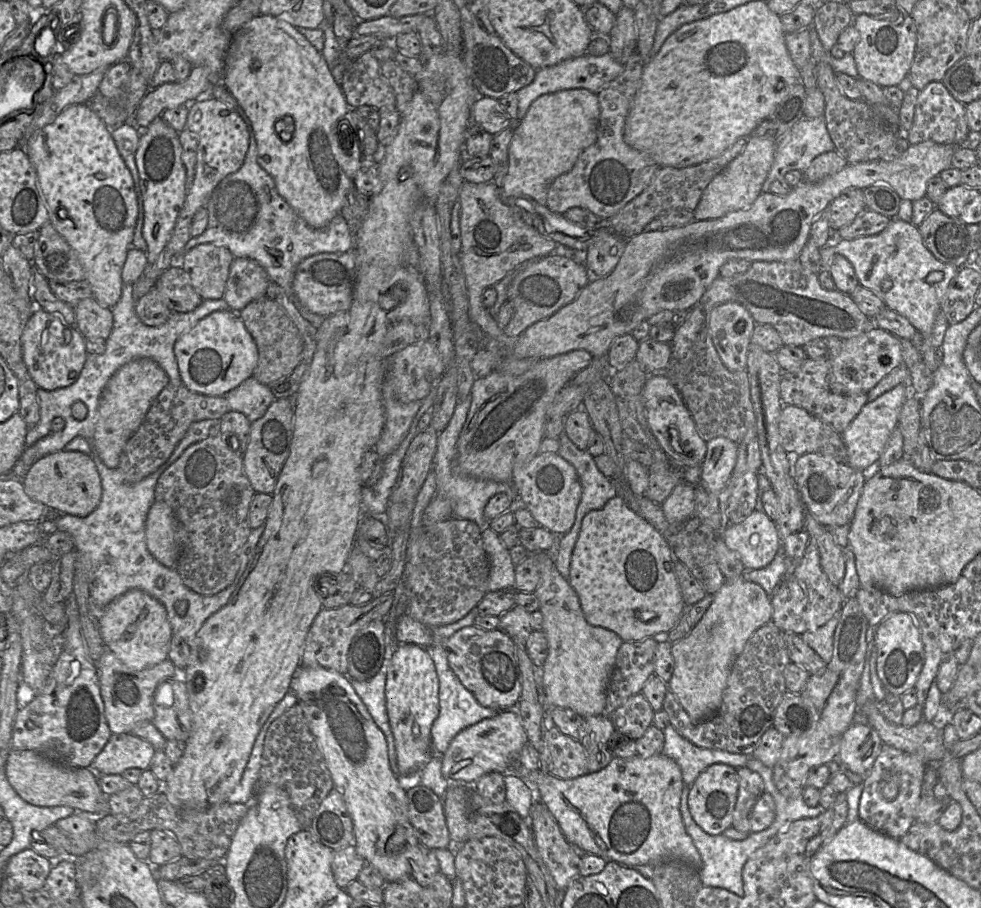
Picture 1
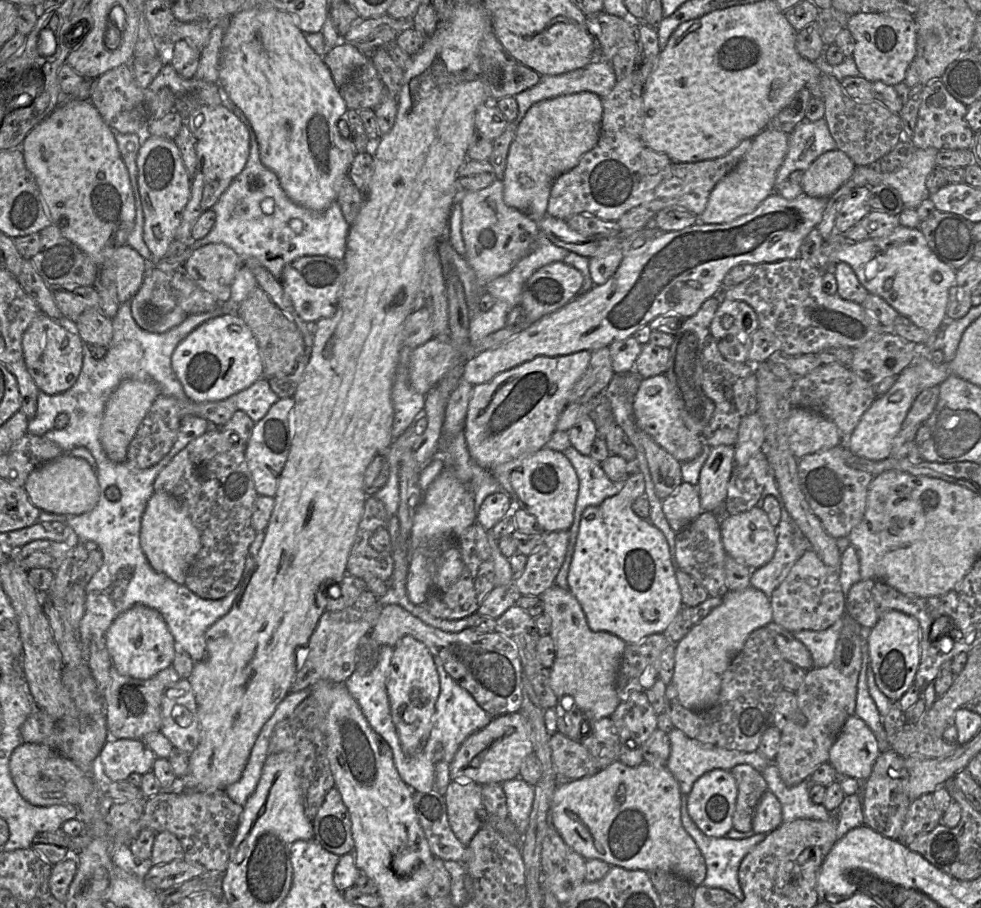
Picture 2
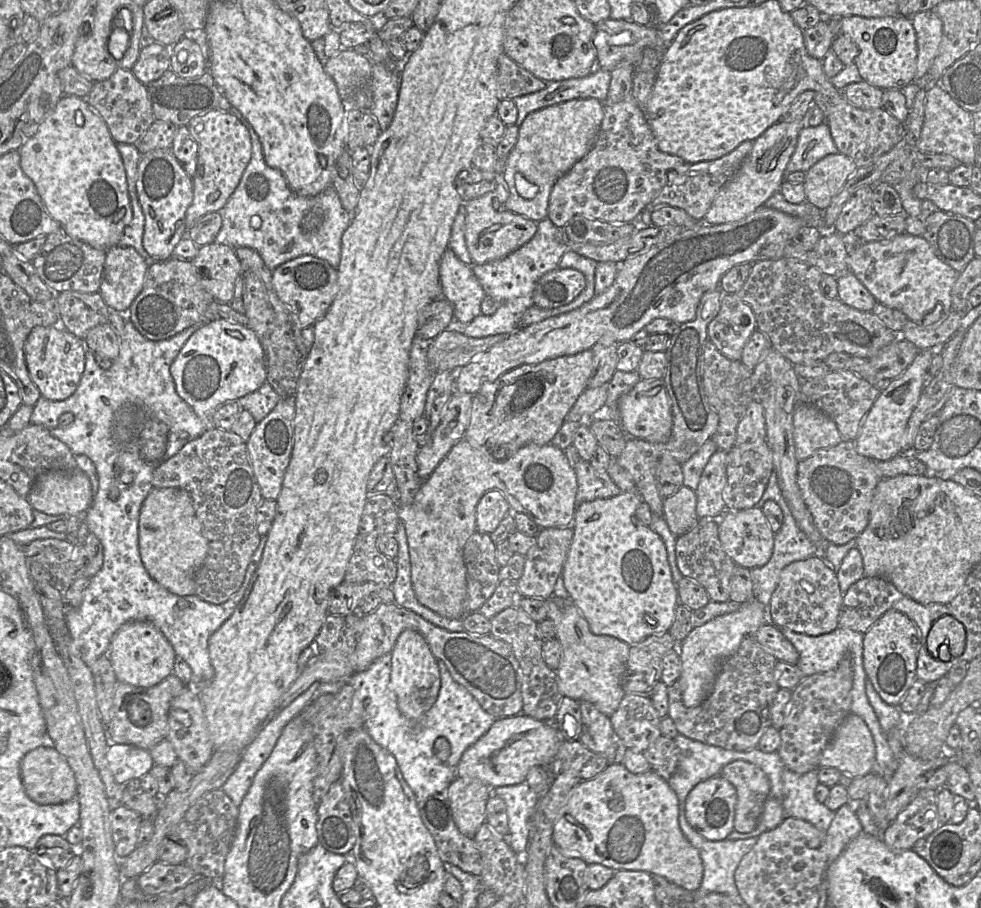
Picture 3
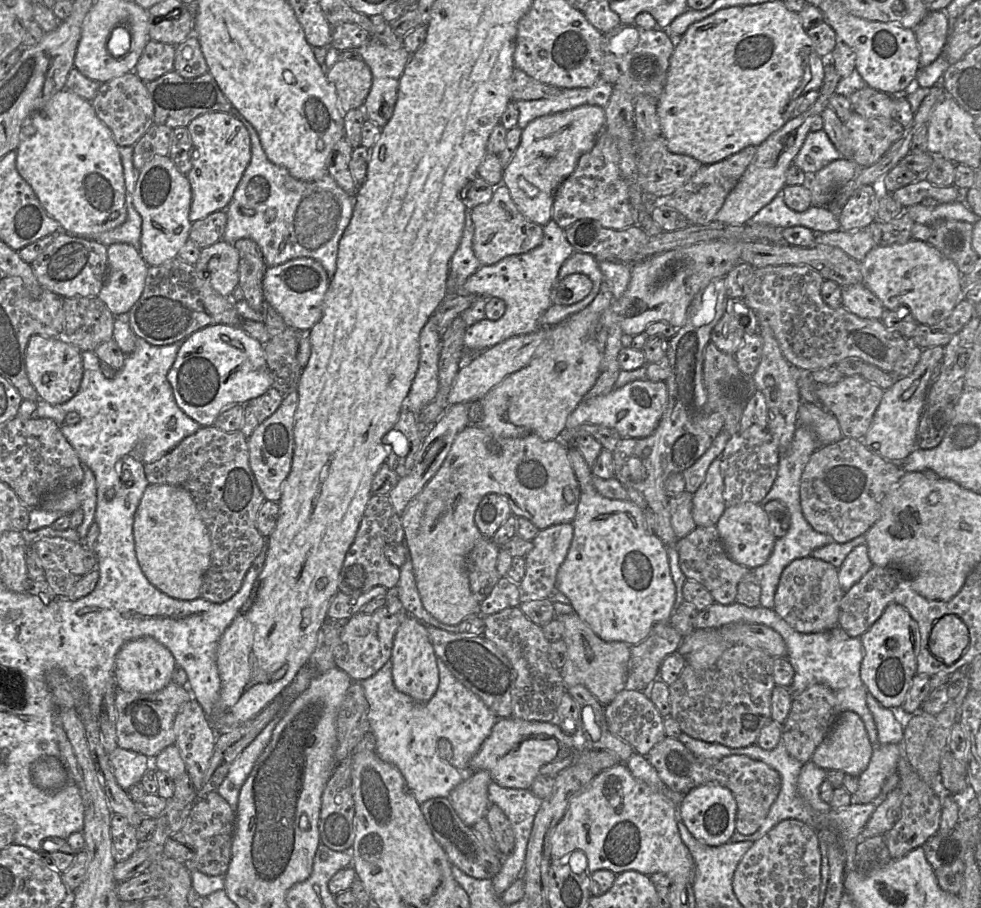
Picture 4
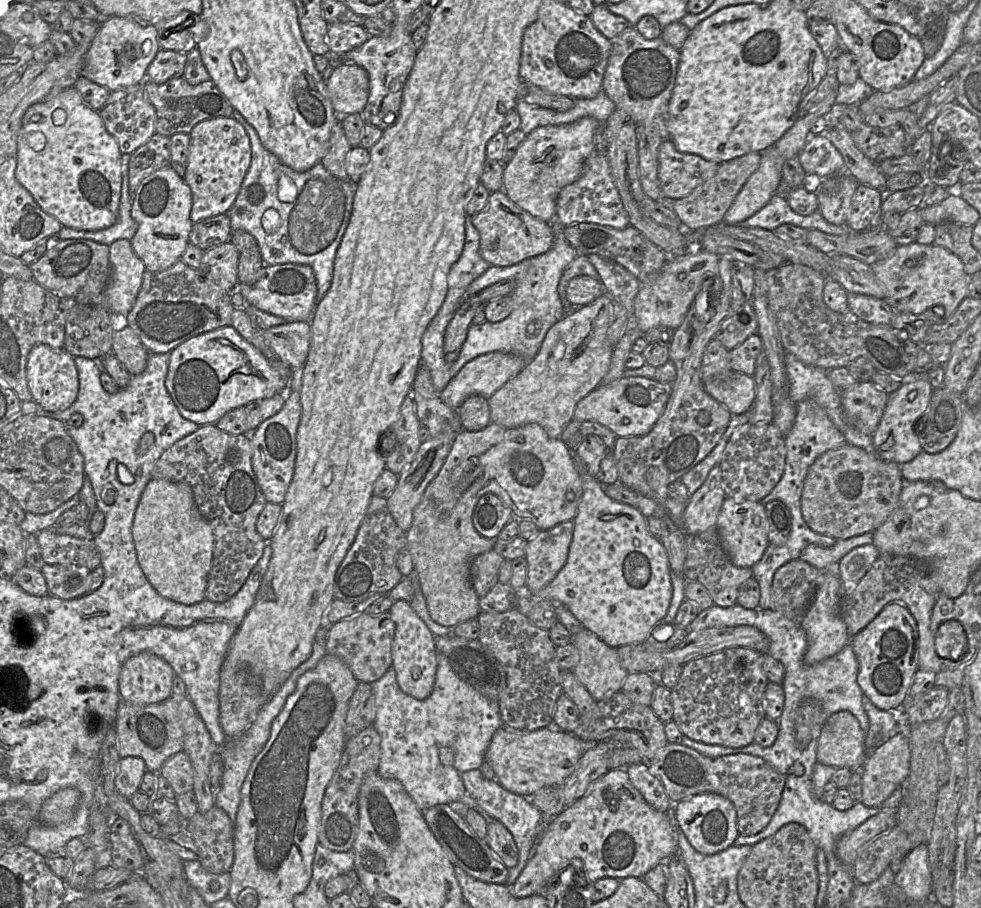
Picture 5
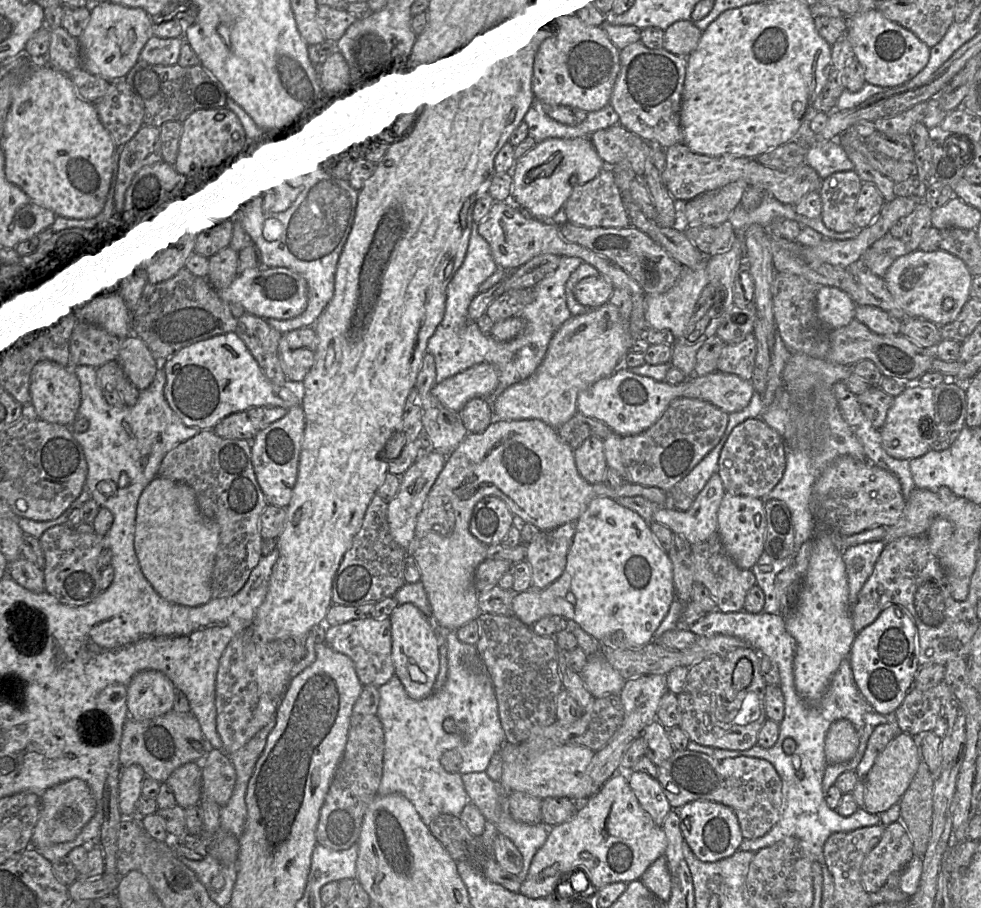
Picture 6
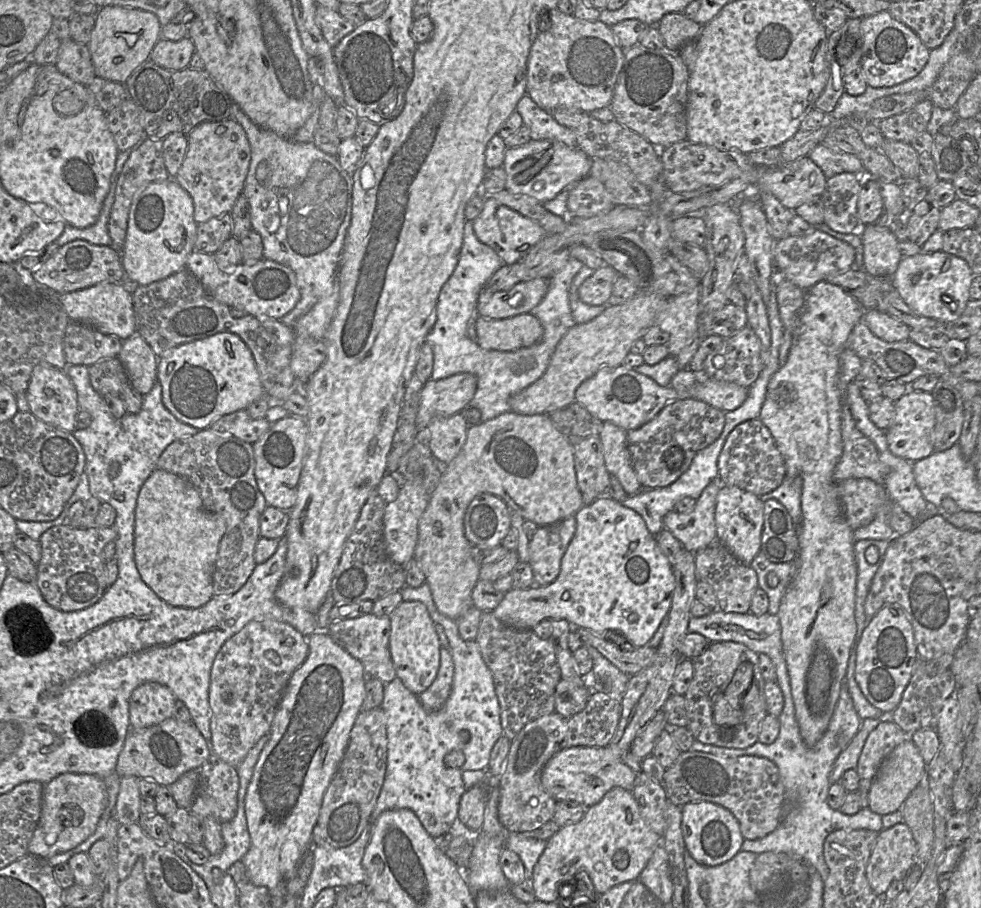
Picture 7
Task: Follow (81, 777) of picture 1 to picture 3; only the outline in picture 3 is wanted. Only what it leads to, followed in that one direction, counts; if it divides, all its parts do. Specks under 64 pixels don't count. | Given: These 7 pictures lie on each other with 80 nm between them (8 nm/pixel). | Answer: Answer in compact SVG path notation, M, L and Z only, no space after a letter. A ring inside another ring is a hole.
M40 746L20 762L26 795L40 805L57 805L77 797L74 773L53 747Z

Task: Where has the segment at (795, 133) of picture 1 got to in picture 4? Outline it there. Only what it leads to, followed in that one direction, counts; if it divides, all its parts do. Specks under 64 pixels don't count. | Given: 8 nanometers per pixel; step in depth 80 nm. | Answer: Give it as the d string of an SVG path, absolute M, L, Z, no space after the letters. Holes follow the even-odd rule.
M824 129L809 132L793 164L804 173L816 173L830 162L843 158Z

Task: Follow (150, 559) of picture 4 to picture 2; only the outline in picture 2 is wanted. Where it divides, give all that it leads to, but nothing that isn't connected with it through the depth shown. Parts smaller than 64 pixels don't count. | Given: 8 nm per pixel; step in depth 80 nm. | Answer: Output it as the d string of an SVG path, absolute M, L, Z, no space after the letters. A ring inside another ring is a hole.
M154 492L142 516L140 544L147 561L156 572L184 585L187 572L201 548L201 538L181 499L165 492Z

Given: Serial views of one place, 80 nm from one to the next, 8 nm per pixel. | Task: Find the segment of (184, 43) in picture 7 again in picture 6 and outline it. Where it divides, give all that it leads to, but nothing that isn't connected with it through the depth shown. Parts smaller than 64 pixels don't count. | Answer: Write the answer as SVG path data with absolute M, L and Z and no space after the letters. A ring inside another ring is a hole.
M151 36L140 53L140 60L153 65L178 65L185 39Z

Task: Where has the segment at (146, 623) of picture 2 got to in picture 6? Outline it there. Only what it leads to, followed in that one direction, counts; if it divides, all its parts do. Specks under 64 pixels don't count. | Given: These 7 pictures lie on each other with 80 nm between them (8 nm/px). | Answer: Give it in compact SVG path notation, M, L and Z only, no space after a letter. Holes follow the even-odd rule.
M161 672L137 673L127 688L128 717L144 721L162 716L173 709L175 686Z

